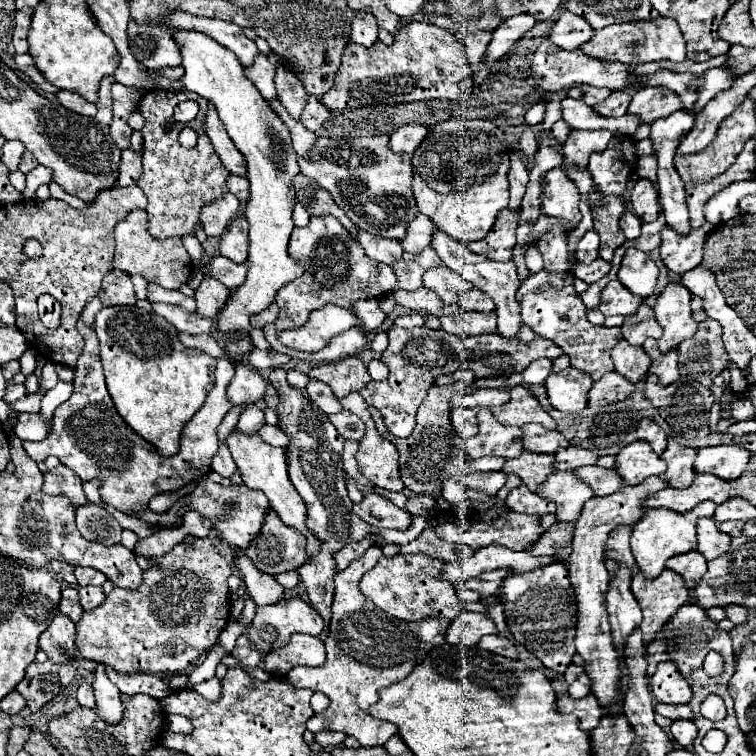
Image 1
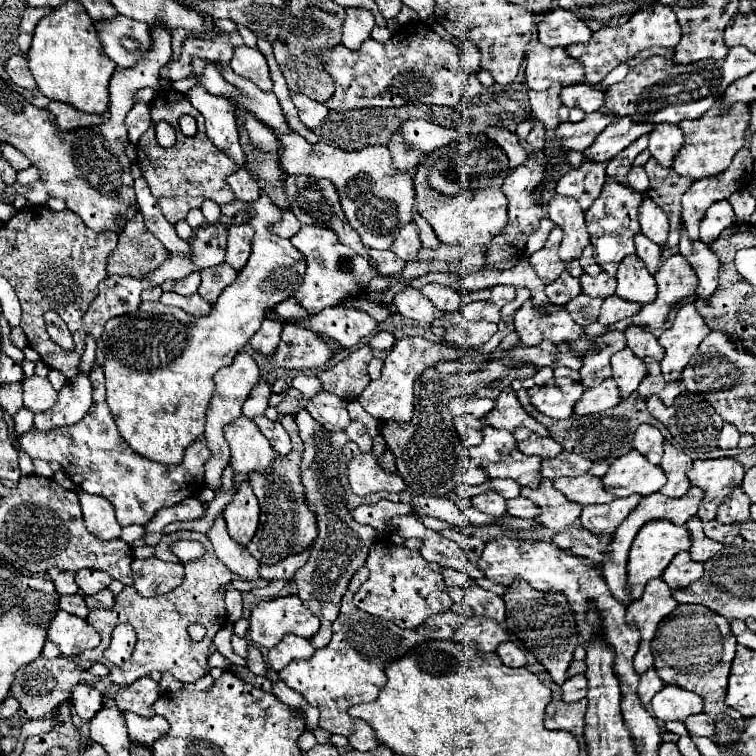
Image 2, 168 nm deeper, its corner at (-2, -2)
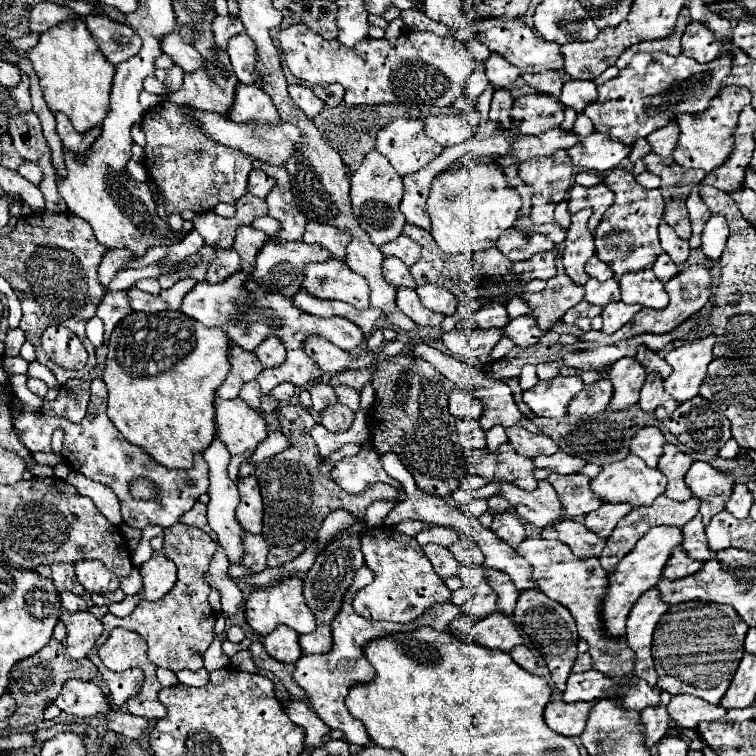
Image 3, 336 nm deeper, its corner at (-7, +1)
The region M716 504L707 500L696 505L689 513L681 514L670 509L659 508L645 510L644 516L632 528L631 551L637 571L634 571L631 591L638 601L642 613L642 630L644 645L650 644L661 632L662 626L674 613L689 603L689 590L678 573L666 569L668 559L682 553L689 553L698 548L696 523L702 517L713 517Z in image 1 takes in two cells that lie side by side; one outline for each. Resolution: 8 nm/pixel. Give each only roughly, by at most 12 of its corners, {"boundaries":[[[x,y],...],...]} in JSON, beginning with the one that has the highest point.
{"boundaries":[[[707,500],[689,513],[645,510],[631,551],[643,578],[698,548],[696,523],[713,517]],[[634,571],[631,591],[647,646],[689,603],[682,577]]]}

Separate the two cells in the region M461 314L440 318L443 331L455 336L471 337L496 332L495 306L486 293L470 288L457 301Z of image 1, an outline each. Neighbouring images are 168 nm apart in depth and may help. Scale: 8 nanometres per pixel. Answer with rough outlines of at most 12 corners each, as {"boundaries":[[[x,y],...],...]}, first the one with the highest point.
{"boundaries":[[[470,288],[459,297],[461,312],[495,312],[486,293]],[[495,312],[440,318],[443,331],[471,337],[496,332]]]}

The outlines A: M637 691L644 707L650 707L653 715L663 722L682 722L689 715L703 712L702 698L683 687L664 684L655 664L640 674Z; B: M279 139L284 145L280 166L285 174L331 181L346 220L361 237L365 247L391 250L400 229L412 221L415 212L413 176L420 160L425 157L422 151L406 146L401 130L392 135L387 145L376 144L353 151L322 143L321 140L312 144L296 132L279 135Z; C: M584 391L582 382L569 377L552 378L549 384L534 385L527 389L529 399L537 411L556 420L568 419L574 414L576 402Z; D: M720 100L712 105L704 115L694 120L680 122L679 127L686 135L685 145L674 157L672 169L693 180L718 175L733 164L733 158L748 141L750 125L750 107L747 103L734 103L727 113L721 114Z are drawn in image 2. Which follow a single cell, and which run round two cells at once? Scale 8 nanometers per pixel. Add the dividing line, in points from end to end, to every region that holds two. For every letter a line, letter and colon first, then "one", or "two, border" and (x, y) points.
A: two, border (665, 684), (651, 698), (650, 706)
B: two, border (387, 145), (391, 164), (397, 170), (406, 170), (412, 176)
C: one
D: one

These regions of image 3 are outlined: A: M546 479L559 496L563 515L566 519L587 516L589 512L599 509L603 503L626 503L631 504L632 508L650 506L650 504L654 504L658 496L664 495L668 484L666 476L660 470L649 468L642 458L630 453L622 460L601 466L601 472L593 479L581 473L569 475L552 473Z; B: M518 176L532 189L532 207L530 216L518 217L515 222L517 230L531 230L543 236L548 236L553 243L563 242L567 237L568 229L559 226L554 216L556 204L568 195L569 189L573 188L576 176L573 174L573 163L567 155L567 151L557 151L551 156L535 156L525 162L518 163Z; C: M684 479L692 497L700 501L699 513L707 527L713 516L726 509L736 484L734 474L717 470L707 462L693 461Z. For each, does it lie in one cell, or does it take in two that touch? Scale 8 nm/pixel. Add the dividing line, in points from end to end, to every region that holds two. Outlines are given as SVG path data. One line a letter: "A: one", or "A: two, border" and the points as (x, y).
A: two, border (590, 479), (589, 488), (604, 502)
B: one
C: one

